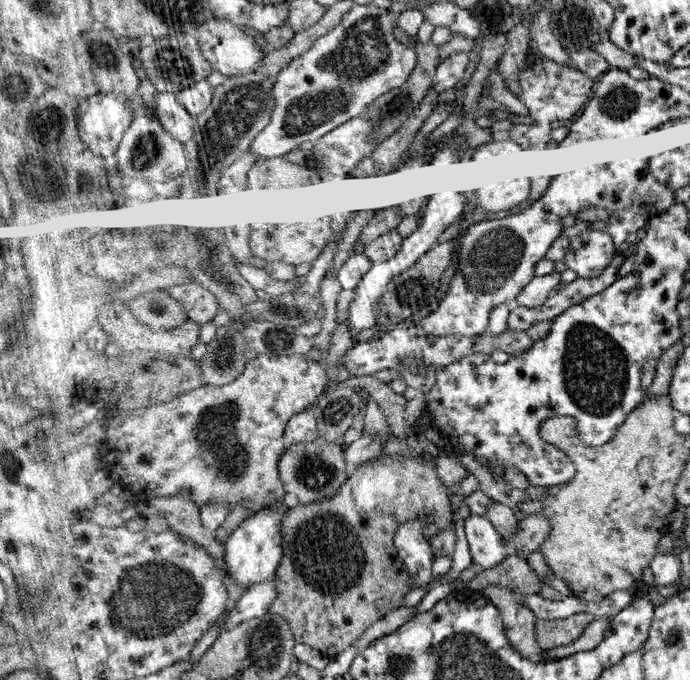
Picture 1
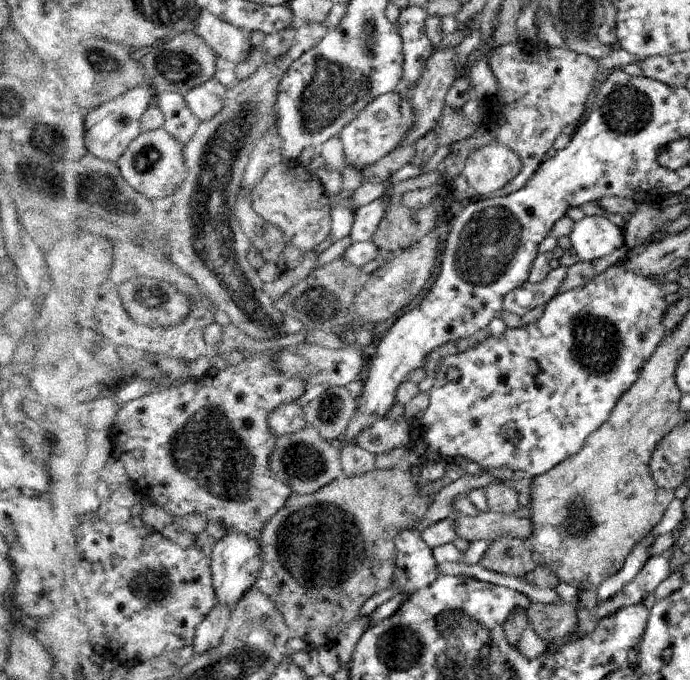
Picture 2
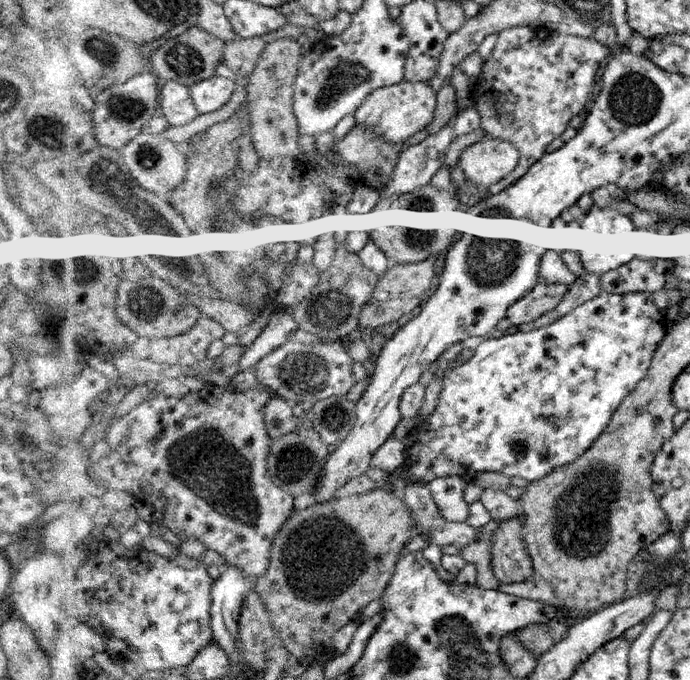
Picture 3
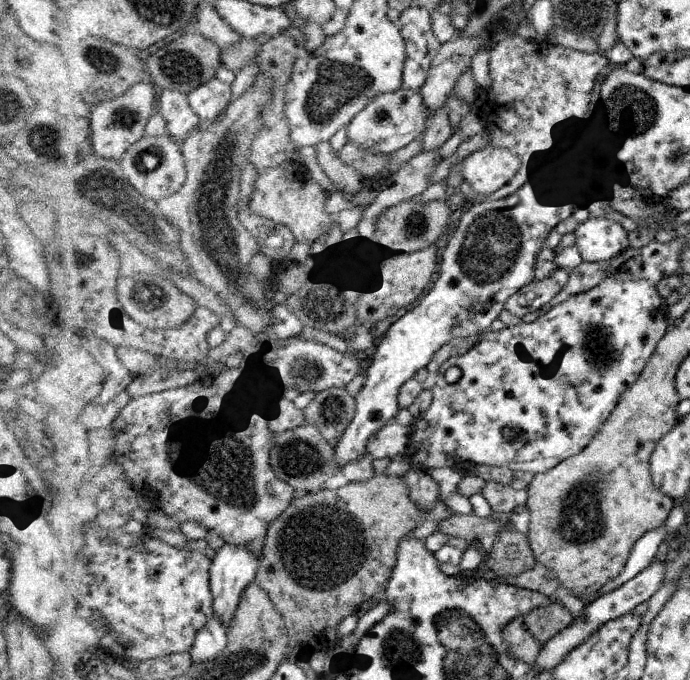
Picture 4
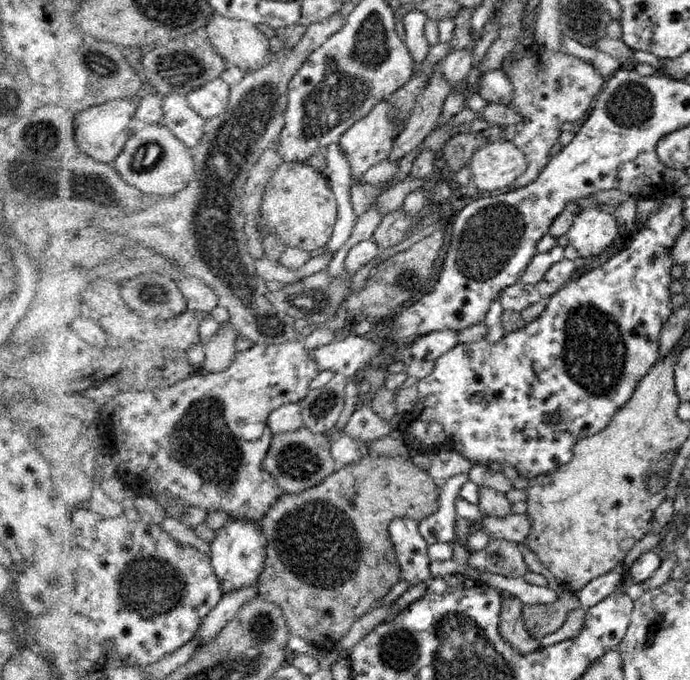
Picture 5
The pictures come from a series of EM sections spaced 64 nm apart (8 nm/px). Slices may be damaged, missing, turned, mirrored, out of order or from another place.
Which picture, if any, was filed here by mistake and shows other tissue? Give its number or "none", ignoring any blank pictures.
none

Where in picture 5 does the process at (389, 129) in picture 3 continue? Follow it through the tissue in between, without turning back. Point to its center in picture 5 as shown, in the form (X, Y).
(370, 140)

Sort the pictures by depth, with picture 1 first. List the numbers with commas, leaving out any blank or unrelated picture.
1, 5, 2, 4, 3

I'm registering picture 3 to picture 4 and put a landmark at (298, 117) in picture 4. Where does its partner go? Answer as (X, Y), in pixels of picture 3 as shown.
(298, 114)

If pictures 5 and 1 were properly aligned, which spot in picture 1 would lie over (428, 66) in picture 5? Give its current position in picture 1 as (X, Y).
(427, 65)

